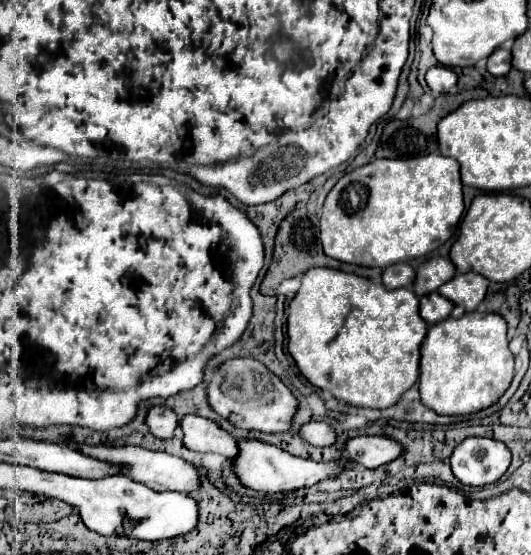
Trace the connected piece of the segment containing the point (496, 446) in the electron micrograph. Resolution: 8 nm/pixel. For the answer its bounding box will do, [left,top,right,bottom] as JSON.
[450,437,510,485]

